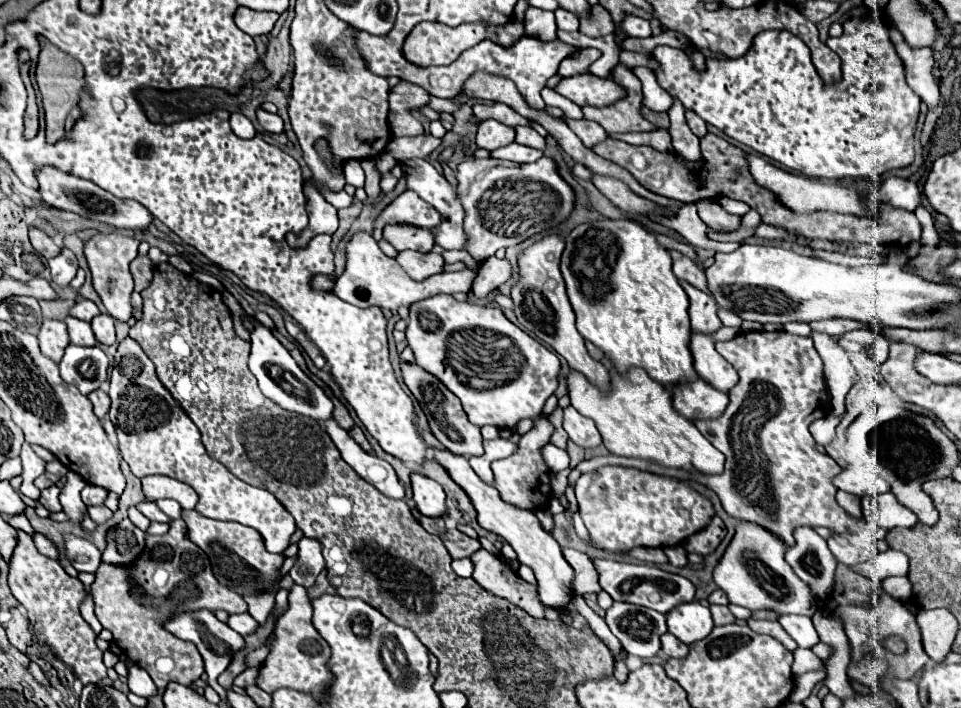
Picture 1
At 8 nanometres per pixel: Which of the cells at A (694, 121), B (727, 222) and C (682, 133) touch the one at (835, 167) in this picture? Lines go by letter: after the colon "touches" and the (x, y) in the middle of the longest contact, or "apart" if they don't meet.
A: touches (697, 115)
B: apart
C: touches (679, 103)

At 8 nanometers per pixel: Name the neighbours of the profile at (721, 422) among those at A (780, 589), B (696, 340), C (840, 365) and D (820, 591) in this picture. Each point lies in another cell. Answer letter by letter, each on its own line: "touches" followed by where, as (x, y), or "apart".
A: touches (766, 531)
B: touches (729, 364)
C: touches (823, 373)
D: touches (796, 531)

